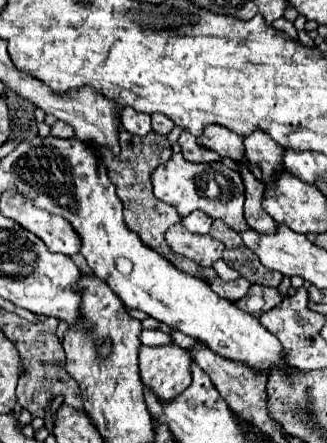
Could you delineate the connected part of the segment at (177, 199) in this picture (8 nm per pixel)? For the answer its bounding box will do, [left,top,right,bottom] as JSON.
[153,154,249,232]

